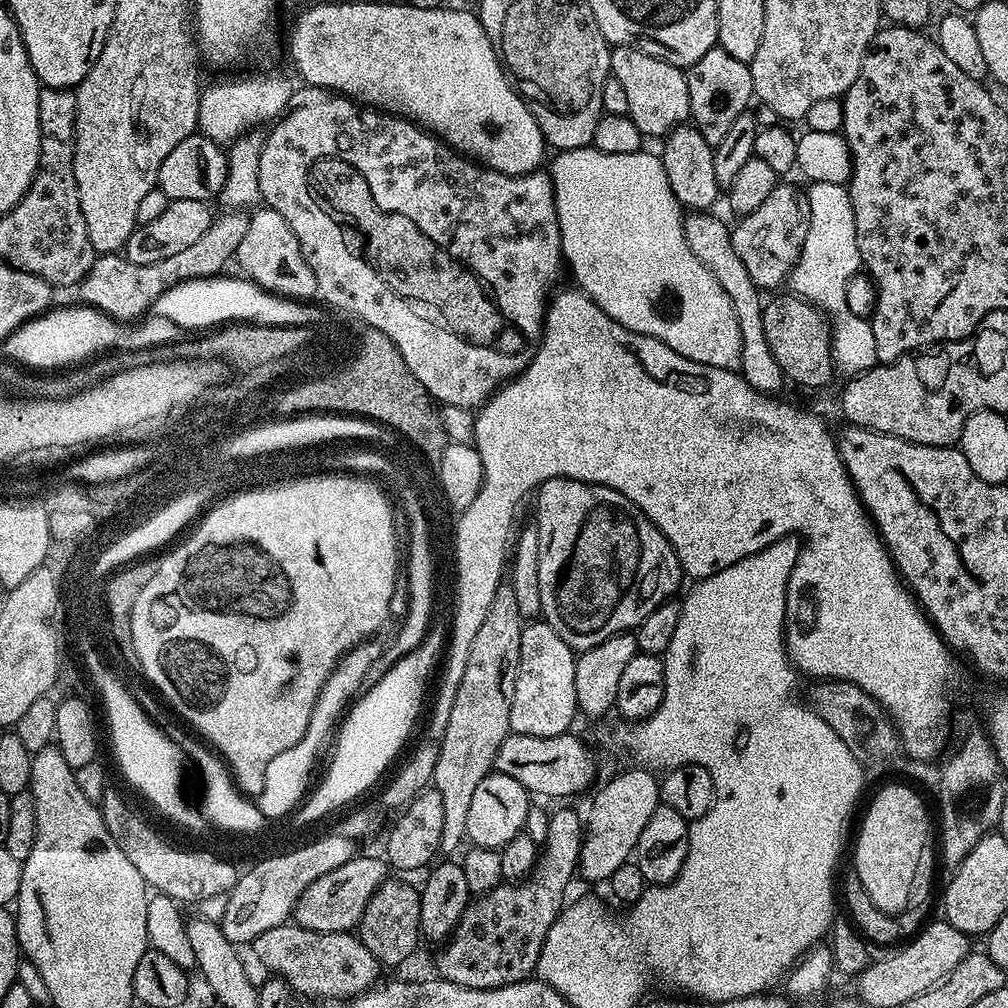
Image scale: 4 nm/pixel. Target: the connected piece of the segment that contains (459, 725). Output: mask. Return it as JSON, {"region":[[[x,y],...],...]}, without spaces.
{"region":[[[500,583],[481,629],[474,636],[474,642],[470,642],[466,670],[462,670],[460,680],[454,686],[453,692],[456,693],[448,708],[444,737],[438,740],[438,766],[434,766],[431,787],[442,794],[444,821],[441,853],[456,854],[452,852],[461,851],[460,843],[466,840],[466,817],[474,790],[482,778],[493,771],[498,746],[502,746],[502,742],[512,732],[510,706],[514,702],[514,682],[518,674],[524,626],[525,621],[518,610],[511,583]]]}

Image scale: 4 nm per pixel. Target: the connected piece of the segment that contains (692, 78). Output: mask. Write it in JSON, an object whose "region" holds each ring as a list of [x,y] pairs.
{"region":[[[717,46],[706,50],[706,54],[698,58],[698,62],[690,65],[686,75],[690,90],[691,123],[701,132],[706,142],[715,146],[718,142],[722,142],[722,137],[729,132],[734,118],[749,111],[753,103],[752,75],[748,64],[734,58],[734,54],[726,54],[724,48]]]}

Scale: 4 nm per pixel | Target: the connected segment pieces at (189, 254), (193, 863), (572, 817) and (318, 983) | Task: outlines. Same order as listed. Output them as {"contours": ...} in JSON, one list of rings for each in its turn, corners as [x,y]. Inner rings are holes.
{"contours":[[[[224,210],[220,216],[217,215],[213,219],[212,225],[206,230],[206,234],[202,234],[202,238],[198,238],[198,242],[186,250],[182,250],[179,254],[173,254],[171,258],[162,258],[153,264],[135,264],[130,262],[120,254],[100,254],[97,255],[94,266],[84,275],[83,280],[78,285],[81,305],[88,305],[97,310],[104,312],[108,316],[112,316],[116,320],[136,322],[141,319],[153,307],[156,299],[163,291],[170,290],[175,284],[186,282],[188,279],[200,279],[207,276],[218,276],[225,271],[224,268],[229,263],[233,263],[238,245],[242,243],[242,238],[246,235],[246,229],[249,225],[249,213],[244,210]]],[[[112,790],[104,793],[102,811],[114,842],[122,846],[122,854],[130,858],[130,863],[138,869],[138,874],[142,874],[149,889],[155,890],[159,895],[169,896],[185,905],[195,905],[213,894],[229,893],[235,886],[238,868],[233,861],[231,864],[228,860],[219,860],[208,852],[183,852],[182,849],[167,844],[142,817],[135,816],[131,806],[122,797],[115,796]]],[[[562,808],[551,813],[549,822],[549,837],[542,845],[536,866],[530,875],[522,882],[501,882],[494,890],[484,896],[475,897],[469,903],[468,909],[462,914],[460,925],[453,930],[451,936],[443,941],[440,953],[436,956],[436,968],[439,979],[449,980],[458,986],[466,986],[474,990],[490,990],[517,984],[529,979],[536,971],[536,963],[542,954],[542,946],[546,942],[546,934],[550,934],[550,926],[560,917],[565,907],[564,895],[568,892],[568,883],[578,872],[580,848],[584,845],[585,821],[572,808]],[[478,952],[498,952],[498,965],[488,968],[486,961],[480,961]]],[[[289,922],[266,930],[252,940],[250,951],[273,975],[288,982],[289,989],[320,1000],[351,999],[376,986],[382,965],[357,935],[347,932],[308,931]]]]}

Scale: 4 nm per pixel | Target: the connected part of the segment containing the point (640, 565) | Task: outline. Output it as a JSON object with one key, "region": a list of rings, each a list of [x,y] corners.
{"region":[[[559,476],[545,480],[535,496],[536,520],[534,520],[534,527],[538,530],[538,586],[542,589],[542,616],[548,625],[560,635],[562,642],[566,642],[577,653],[598,646],[598,642],[606,642],[606,638],[616,636],[619,632],[632,632],[647,616],[654,614],[654,610],[658,610],[658,606],[662,606],[677,595],[676,591],[680,588],[680,580],[682,581],[678,554],[672,549],[668,539],[652,525],[650,518],[646,518],[646,514],[642,514],[642,510],[638,510],[638,506],[634,506],[634,502],[630,502],[625,496],[618,494],[618,490],[610,490],[601,484],[587,484],[581,480],[567,480]]]}

